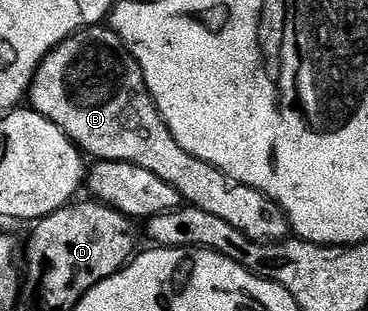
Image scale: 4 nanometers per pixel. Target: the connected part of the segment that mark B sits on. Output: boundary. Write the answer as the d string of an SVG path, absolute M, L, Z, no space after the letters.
M109 25L87 26L86 29L76 31L68 40L61 42L43 60L34 74L28 95L28 106L29 109L40 112L40 116L52 120L56 128L60 128L78 145L83 155L104 162L136 164L136 168L144 168L147 172L152 172L152 176L160 176L164 184L172 184L172 188L180 192L183 203L225 220L227 224L232 224L232 228L244 232L244 236L252 240L280 242L291 237L292 231L286 213L268 196L264 196L264 192L256 192L256 188L231 182L224 172L208 164L204 158L192 156L184 152L180 144L176 144L168 124L162 119L158 105L154 103L150 90L146 87L146 78L142 74L140 64L130 55L130 49L124 44L124 40L120 40L120 36L111 30Z

